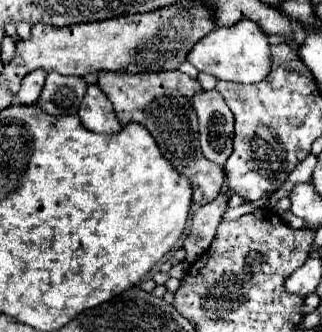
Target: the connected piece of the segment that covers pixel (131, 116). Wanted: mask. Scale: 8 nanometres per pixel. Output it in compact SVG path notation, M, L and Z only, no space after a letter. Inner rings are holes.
M175 70L175 72L147 72L147 74L113 74L99 72L99 86L111 100L121 126L137 122L149 130L155 138L161 154L171 166L189 178L193 188L193 204L209 204L221 192L223 172L217 164L205 160L201 154L197 134L199 122L191 106L191 98L201 92L199 80Z

